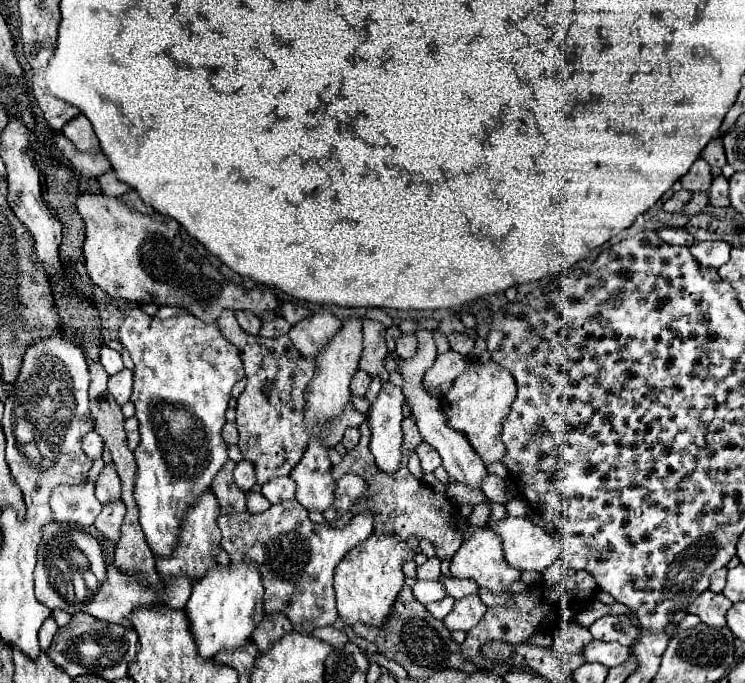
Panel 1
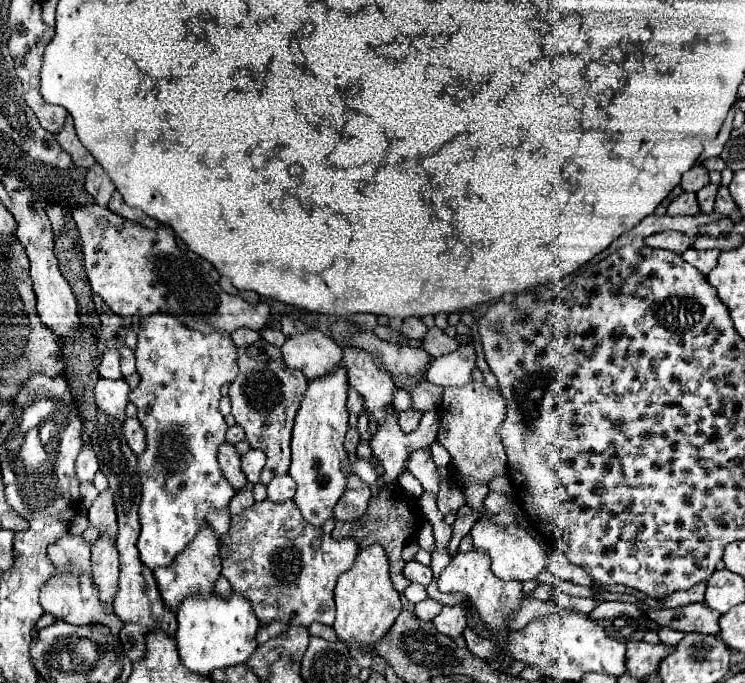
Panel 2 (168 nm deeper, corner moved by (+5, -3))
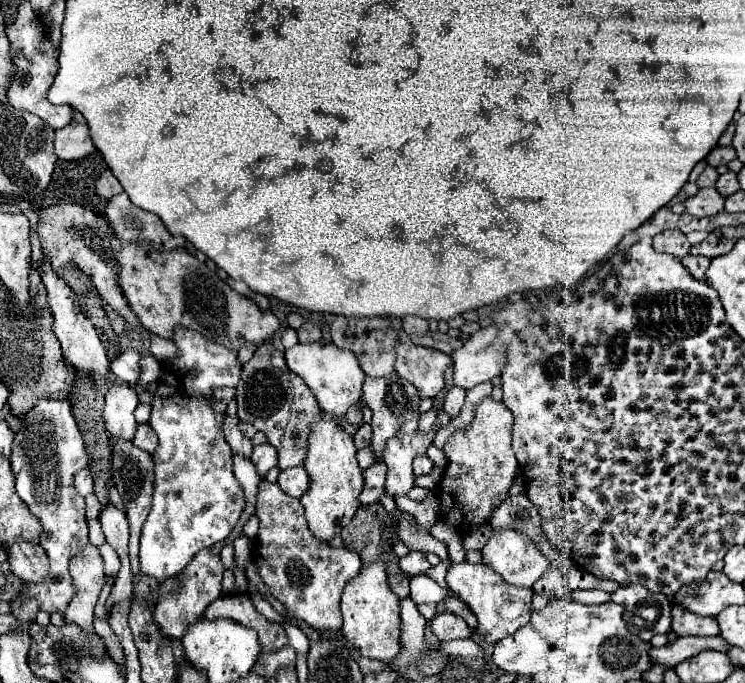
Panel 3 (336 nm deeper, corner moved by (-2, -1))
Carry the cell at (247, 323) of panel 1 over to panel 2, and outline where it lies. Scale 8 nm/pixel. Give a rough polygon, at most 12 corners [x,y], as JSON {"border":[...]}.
{"border":[[240,328],[232,334],[238,348],[256,344],[260,332]]}

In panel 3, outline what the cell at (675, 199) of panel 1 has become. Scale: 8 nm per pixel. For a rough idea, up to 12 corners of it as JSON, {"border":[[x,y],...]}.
{"border":[[701,188],[687,198],[685,212],[713,216],[725,198],[715,188]]}

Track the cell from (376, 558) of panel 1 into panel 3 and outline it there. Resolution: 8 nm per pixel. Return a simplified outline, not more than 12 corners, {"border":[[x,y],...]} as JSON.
{"border":[[383,562],[345,584],[343,634],[367,658],[401,650],[399,596]]}

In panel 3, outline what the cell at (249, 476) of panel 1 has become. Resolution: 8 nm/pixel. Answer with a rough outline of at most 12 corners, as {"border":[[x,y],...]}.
{"border":[[271,444],[253,448],[251,462],[257,474],[265,474],[277,464],[277,450]]}

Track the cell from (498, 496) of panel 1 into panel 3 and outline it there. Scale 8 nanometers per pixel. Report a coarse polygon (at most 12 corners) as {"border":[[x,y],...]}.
{"border":[[525,494],[509,496],[489,524],[519,530],[535,544],[543,534],[537,508]]}

